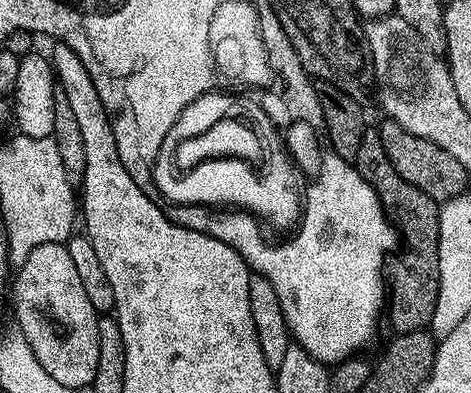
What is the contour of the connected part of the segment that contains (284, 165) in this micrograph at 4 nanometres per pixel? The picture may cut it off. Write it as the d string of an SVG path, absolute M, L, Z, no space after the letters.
M219 90L190 102L186 110L182 110L178 122L170 126L170 134L166 134L151 165L156 188L179 204L237 204L260 208L260 180L292 180L294 173L272 119L263 108L252 104L236 96L223 96Z

